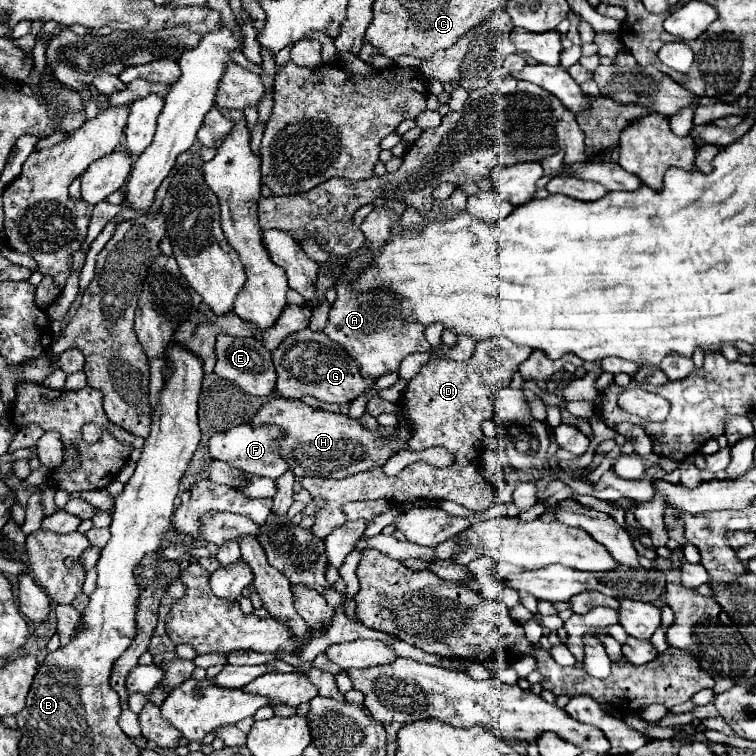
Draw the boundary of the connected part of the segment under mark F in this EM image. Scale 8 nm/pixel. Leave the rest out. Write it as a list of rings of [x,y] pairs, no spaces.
[[[240,424],[236,428],[226,430],[226,432],[216,432],[208,440],[208,454],[210,454],[210,458],[224,460],[224,462],[248,472],[248,474],[277,479],[288,470],[286,462],[276,452],[276,440],[280,436],[282,436],[280,428],[272,428],[272,426],[252,428],[250,424]]]

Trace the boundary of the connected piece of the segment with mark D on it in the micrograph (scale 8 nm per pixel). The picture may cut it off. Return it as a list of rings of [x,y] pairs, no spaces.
[[[496,336],[496,340],[478,342],[472,360],[460,362],[446,362],[440,358],[430,358],[418,376],[414,376],[402,398],[398,400],[402,412],[410,420],[412,438],[408,440],[408,450],[420,452],[426,448],[442,446],[454,454],[454,464],[446,468],[430,466],[428,462],[414,462],[406,466],[396,476],[386,476],[382,468],[374,468],[368,472],[354,474],[344,480],[332,478],[302,478],[300,484],[306,488],[314,500],[322,500],[324,504],[314,512],[314,526],[310,532],[326,540],[330,532],[346,524],[346,514],[342,506],[346,502],[358,500],[378,500],[384,498],[392,504],[406,504],[410,500],[452,500],[468,510],[488,510],[494,506],[496,488],[490,480],[484,480],[480,474],[480,456],[482,456],[482,438],[484,432],[480,424],[484,420],[494,418],[494,398],[500,386],[508,386],[518,366],[532,354],[528,346],[518,346],[506,340],[506,336]]]

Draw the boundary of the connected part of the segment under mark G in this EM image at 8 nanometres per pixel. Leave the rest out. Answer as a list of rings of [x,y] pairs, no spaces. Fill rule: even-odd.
[[[310,328],[284,338],[272,352],[272,360],[278,374],[276,392],[286,400],[302,400],[310,394],[326,404],[348,404],[374,384],[374,380],[364,380],[360,376],[356,362],[344,348],[332,344],[324,332],[312,332]]]

